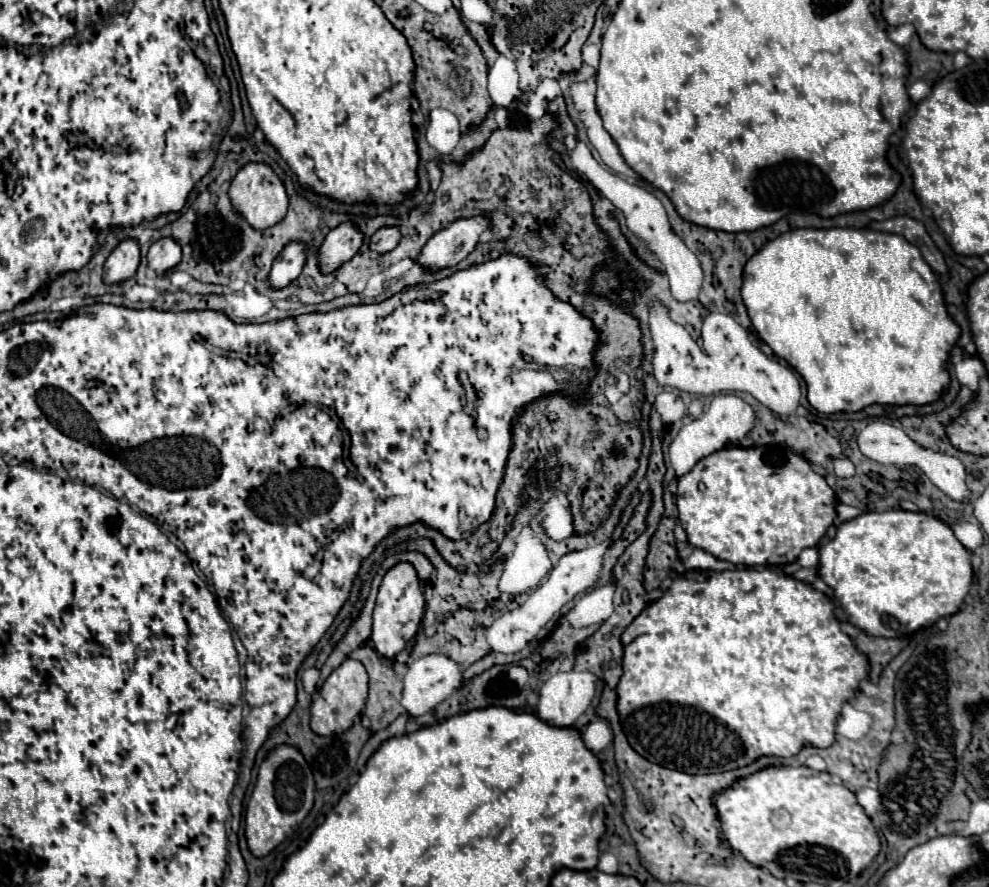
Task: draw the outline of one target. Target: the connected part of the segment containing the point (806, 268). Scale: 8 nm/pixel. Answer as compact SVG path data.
M795 229L789 233L783 233L763 245L763 249L753 255L743 271L743 287L741 295L745 301L745 307L749 311L749 317L753 321L755 331L759 337L773 349L775 355L783 357L807 383L809 387L809 403L819 413L841 413L841 411L861 411L867 405L929 405L935 403L943 391L949 389L951 377L947 371L949 353L955 347L955 343L961 337L959 325L951 319L945 307L943 289L939 285L937 275L923 259L921 251L909 243L901 235L881 233L873 229Z

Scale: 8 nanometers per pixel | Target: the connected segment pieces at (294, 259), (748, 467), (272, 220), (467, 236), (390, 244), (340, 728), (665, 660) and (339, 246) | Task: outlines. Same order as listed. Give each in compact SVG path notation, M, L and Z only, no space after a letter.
M291 241L289 245L285 245L285 249L275 259L273 269L269 273L271 285L275 289L289 285L293 279L299 277L305 261L307 261L307 255L305 255L305 243L303 241Z
M785 445L733 447L701 459L693 471L679 477L677 511L693 547L711 553L733 565L787 565L797 561L801 549L817 547L837 517L839 499L825 477L813 471L811 463Z
M247 163L231 181L229 197L237 213L241 213L255 229L265 229L279 223L289 211L289 197L285 183L267 163Z
M461 217L437 231L419 255L419 263L425 267L449 267L465 259L477 245L481 233L489 229L485 217Z
M381 227L371 237L369 247L373 251L377 251L377 253L387 253L387 251L391 251L391 249L397 247L399 239L401 239L401 229L399 227Z
M345 659L323 683L323 687L315 693L313 703L311 703L311 729L317 735L335 735L335 733L345 733L363 713L365 709L365 697L369 693L369 683L367 683L367 671L359 661Z
M737 569L737 571L689 571L683 575L675 575L671 581L671 587L665 591L665 595L653 603L647 605L647 609L625 629L621 637L625 645L625 657L623 657L623 677L617 685L617 711L621 717L623 731L629 739L629 745L651 763L679 769L689 775L699 773L721 773L739 769L745 765L751 765L759 757L771 755L771 757L793 757L797 755L805 745L813 745L817 749L827 749L835 743L837 735L837 719L841 715L843 703L851 701L855 697L857 687L869 679L869 661L857 653L857 647L853 645L851 637L841 631L841 625L835 617L835 605L833 601L813 589L811 585L789 577L789 575L777 575L769 569Z
M345 221L337 225L335 229L329 231L329 235L321 245L321 251L319 251L321 271L329 273L337 269L341 263L349 261L359 251L361 245L363 245L363 233L355 223Z

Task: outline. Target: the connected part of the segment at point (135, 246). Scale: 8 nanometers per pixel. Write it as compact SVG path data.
M131 237L121 241L105 261L103 281L105 283L119 283L123 279L133 277L137 267L139 267L139 261L141 261L139 243Z

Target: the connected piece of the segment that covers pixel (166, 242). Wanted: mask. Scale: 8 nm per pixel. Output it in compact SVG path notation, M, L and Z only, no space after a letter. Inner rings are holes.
M161 237L155 241L147 253L149 269L155 273L163 273L167 269L173 269L181 261L181 245L175 237Z

